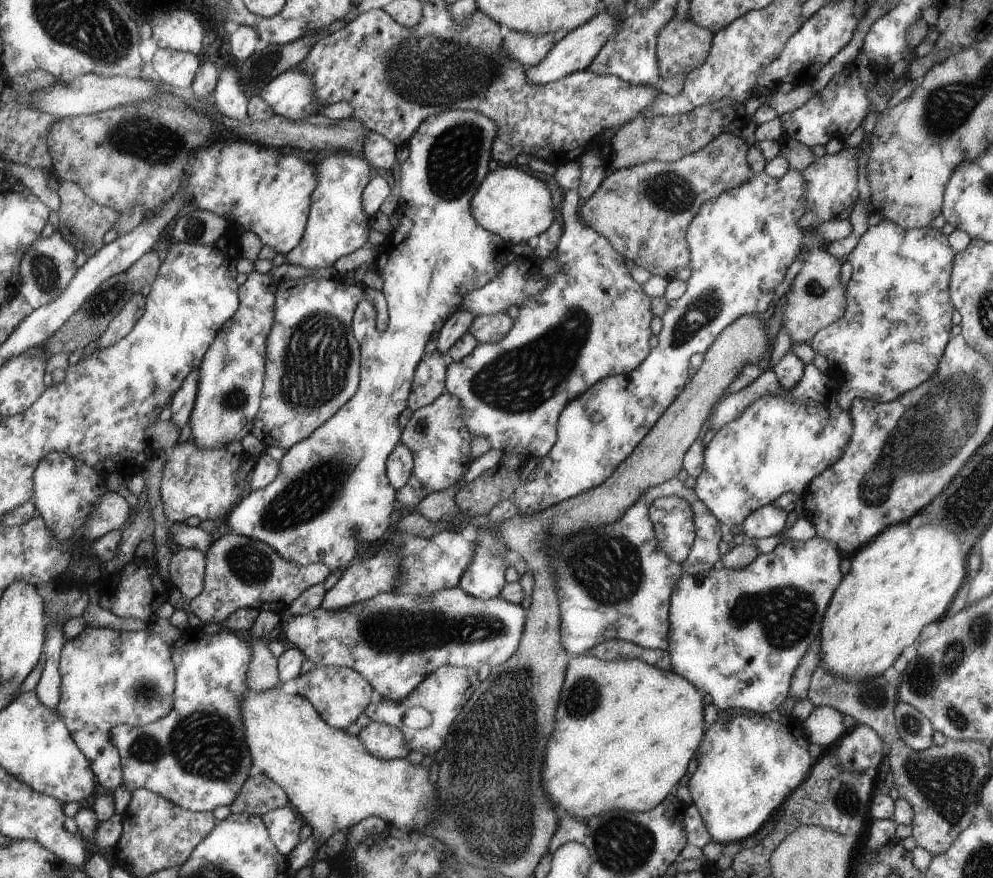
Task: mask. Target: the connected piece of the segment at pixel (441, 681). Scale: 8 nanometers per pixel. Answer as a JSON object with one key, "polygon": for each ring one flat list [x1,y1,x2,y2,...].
{"polygon":[[444,665,418,684,407,697,399,702,383,698,370,705,366,714,372,721,399,725,409,741,411,750,420,750,424,755,436,754,434,750,438,750,446,742,450,727,456,722,457,716,468,704,470,695,479,688,480,683,478,671]]}

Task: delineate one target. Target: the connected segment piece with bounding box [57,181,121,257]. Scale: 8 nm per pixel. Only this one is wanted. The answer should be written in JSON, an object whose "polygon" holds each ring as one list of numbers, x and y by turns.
{"polygon":[[60,181,57,193,61,200,60,208,57,210,60,233,74,246,76,252,85,252,88,257,97,253,105,246,104,234,114,228,121,213,110,207,99,205,86,194,81,185,77,185,73,181]]}

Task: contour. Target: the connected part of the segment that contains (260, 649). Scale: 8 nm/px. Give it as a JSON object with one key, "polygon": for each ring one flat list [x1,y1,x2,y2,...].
{"polygon":[[258,639,248,640,253,650,251,666,247,673,247,688,254,692,261,693,265,690,274,688,281,683,279,679,279,668,277,667,277,658,269,651,268,645]]}

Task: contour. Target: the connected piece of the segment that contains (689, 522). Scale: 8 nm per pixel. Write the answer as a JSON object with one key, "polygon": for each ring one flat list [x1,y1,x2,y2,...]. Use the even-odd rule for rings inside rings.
{"polygon":[[675,496,658,498,650,508,650,518,654,522,659,548,675,561,686,560,695,539,693,510,688,501]]}

